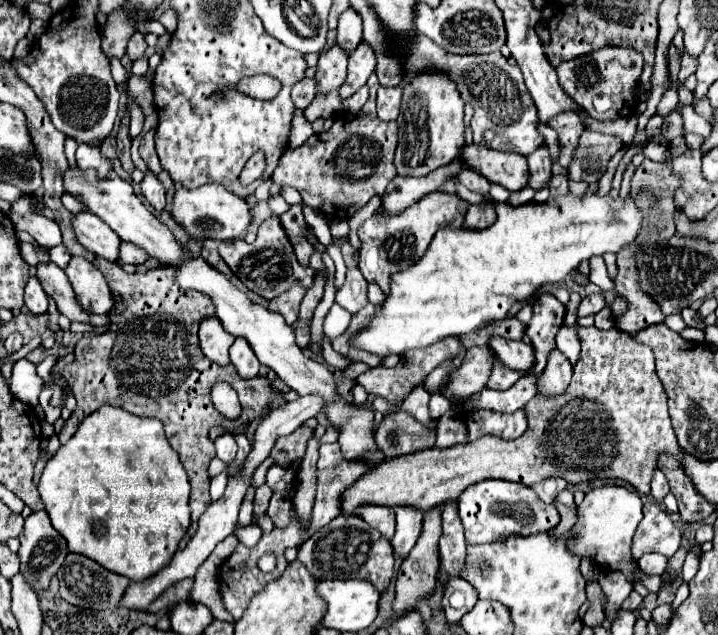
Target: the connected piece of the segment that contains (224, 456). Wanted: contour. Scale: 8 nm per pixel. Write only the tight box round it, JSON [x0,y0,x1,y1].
[214,434,238,466]

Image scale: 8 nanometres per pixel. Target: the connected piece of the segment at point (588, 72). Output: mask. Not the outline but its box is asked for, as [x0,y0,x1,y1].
[556,48,642,122]

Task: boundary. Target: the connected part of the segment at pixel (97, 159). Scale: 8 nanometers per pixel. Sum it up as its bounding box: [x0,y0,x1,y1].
[76,144,112,176]

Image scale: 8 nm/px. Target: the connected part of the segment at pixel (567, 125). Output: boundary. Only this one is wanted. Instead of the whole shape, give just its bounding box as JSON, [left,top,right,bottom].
[550,114,584,168]

